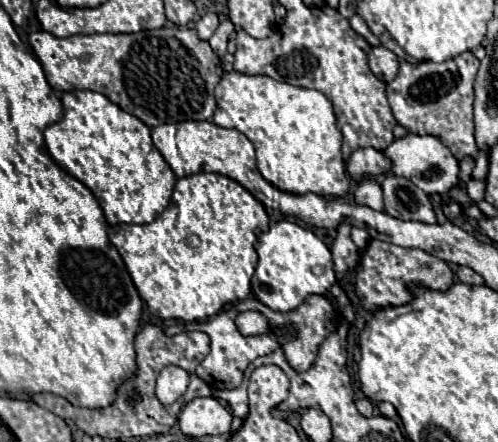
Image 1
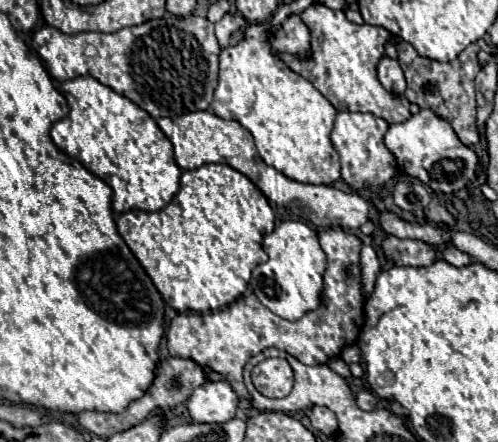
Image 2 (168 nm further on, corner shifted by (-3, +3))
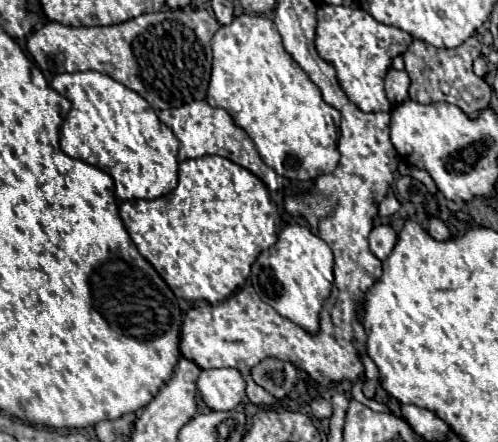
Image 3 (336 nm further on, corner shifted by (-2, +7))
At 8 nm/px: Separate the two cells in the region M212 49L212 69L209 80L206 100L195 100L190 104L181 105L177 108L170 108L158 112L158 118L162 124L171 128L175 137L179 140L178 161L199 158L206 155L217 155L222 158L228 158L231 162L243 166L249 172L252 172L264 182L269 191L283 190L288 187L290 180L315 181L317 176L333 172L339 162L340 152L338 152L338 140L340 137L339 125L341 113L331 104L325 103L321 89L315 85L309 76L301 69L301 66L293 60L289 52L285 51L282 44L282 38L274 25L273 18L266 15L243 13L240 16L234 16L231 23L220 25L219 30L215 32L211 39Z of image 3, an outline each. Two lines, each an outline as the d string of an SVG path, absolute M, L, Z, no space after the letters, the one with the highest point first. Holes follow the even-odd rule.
M248 13L234 16L231 23L220 25L215 32L211 49L212 69L206 101L211 106L226 110L235 125L245 130L263 162L288 181L315 181L317 176L333 172L340 157L338 140L341 113L331 104L325 103L321 89L285 51L273 18Z
M195 100L190 104L181 105L158 112L158 118L162 124L171 128L175 137L179 140L178 161L199 158L206 155L217 155L228 158L231 162L243 166L264 182L269 191L283 190L288 187L288 179L279 176L273 168L263 162L253 144L253 141L245 130L235 125L229 113L223 108L209 105L206 100Z

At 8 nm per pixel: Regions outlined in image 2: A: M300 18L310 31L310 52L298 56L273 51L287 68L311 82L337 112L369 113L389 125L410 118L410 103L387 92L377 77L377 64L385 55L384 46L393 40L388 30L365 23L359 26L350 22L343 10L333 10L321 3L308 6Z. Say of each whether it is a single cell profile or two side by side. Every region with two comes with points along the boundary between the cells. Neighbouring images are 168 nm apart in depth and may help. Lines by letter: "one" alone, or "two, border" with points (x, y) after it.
A: one

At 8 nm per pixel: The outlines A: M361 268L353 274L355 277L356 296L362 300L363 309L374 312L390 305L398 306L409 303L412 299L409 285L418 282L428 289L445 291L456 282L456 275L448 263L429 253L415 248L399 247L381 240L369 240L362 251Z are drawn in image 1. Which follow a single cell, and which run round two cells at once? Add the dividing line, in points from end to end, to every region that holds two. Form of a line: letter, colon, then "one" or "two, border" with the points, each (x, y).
A: one

